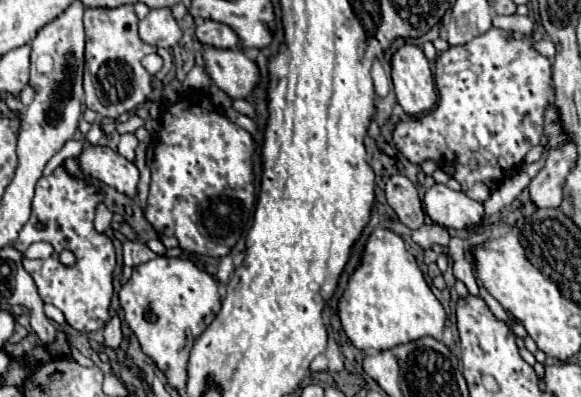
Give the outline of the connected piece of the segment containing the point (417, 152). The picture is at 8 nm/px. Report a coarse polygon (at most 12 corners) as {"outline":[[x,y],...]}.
{"outline":[[491,27],[439,53],[393,143],[485,203],[539,145],[551,63]]}

